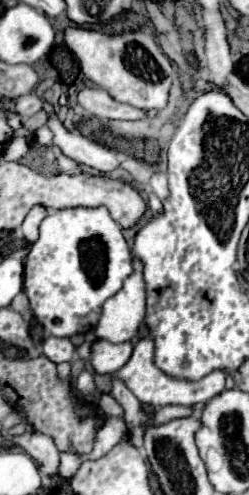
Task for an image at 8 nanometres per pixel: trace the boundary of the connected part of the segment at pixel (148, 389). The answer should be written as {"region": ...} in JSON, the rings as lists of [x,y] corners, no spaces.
{"region":[[[141,338],[135,348],[133,354],[129,358],[129,362],[119,368],[111,378],[125,382],[125,386],[137,396],[137,400],[141,404],[149,404],[153,408],[161,408],[161,406],[169,406],[169,404],[179,404],[179,406],[191,406],[197,402],[209,402],[213,396],[217,396],[219,392],[223,392],[225,388],[225,374],[221,370],[215,370],[211,374],[207,374],[205,378],[197,380],[197,382],[189,382],[189,380],[175,380],[169,378],[165,372],[161,372],[155,364],[153,364],[153,340],[151,338]]]}

